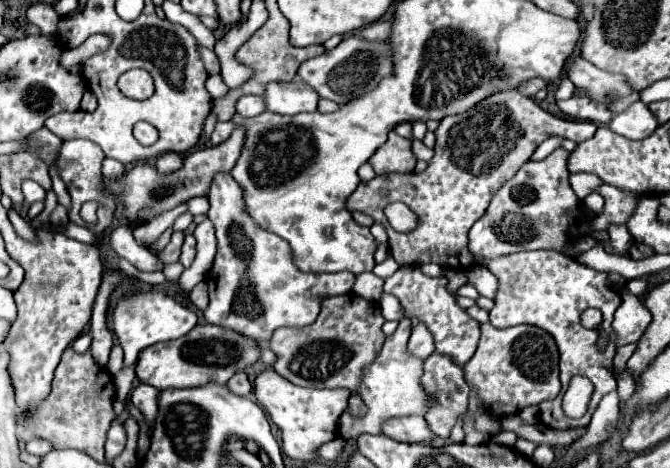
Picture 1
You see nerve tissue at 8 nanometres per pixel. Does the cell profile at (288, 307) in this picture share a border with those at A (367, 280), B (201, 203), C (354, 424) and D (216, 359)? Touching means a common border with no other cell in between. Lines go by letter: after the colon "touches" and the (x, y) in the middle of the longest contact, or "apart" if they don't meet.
A: touches (352, 284)
B: touches (209, 204)
C: apart
D: touches (235, 332)

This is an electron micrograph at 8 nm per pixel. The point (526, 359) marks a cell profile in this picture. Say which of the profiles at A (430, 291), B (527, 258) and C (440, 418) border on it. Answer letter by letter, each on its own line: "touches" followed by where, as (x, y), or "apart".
A: touches (476, 346)
B: touches (543, 330)
C: touches (464, 378)

